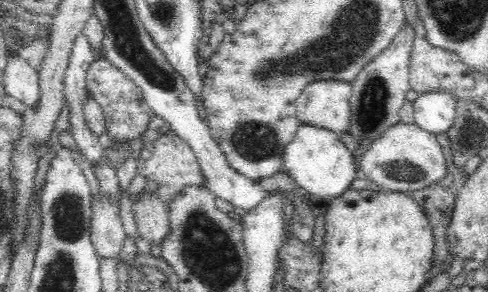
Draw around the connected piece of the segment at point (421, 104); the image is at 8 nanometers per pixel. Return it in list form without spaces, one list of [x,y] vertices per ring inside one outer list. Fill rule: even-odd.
[[[431,91],[419,95],[412,103],[414,124],[434,134],[445,134],[455,122],[456,101],[451,94]]]

